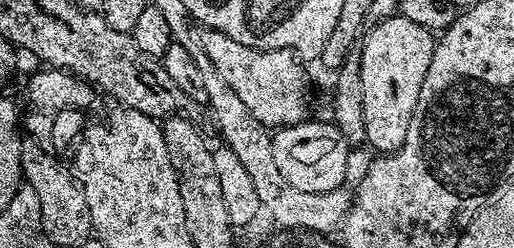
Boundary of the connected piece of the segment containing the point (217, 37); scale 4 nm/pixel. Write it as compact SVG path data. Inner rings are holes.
M203 29L200 37L208 60L224 76L232 92L240 96L245 107L267 128L295 126L307 121L310 110L310 82L306 70L293 50L257 50L224 36L224 32Z

